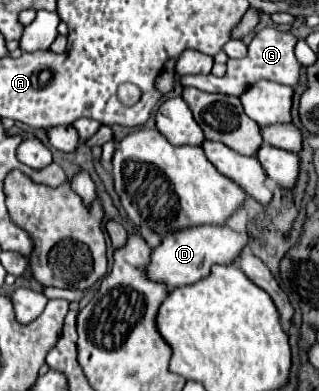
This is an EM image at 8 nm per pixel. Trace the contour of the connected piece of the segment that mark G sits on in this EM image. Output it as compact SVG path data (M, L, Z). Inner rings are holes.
M261 29L255 33L251 45L249 45L249 53L243 59L229 59L227 63L227 75L225 77L215 77L215 75L183 75L181 77L181 85L183 87L195 87L199 91L207 91L207 93L225 93L225 95L239 95L243 93L243 89L247 85L251 85L251 81L259 81L259 79L271 79L283 85L295 85L299 81L299 71L301 65L295 59L295 47L297 39L291 33L283 33L277 29Z

